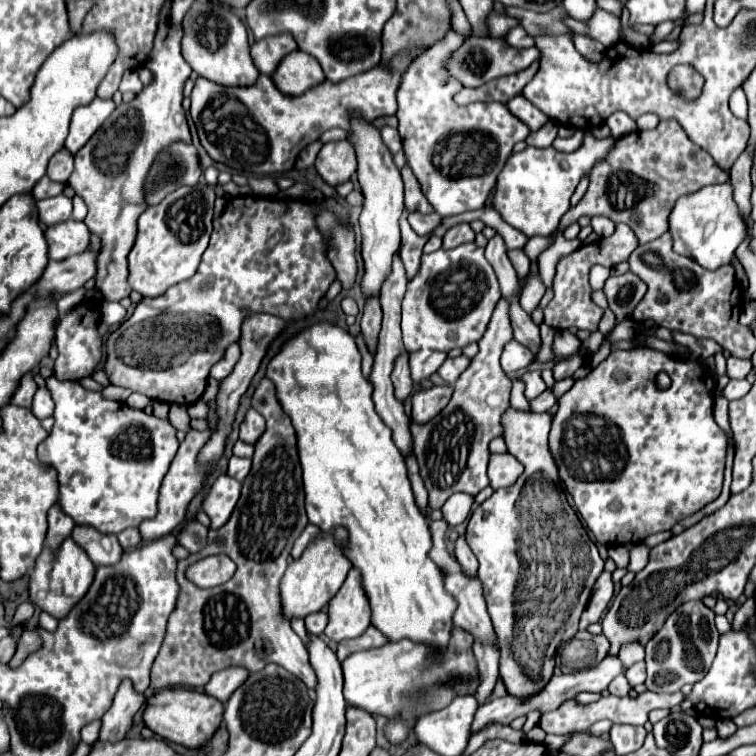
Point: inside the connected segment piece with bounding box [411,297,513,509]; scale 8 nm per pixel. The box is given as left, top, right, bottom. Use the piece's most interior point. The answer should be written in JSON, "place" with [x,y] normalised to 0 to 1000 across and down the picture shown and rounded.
{"place":[598,595]}

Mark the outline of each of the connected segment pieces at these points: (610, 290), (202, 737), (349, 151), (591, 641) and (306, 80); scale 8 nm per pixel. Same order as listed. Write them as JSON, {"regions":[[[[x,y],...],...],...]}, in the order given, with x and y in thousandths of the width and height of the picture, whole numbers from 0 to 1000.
{"regions":[[[[829,358],[827,364],[808,364],[800,372],[798,385],[803,390],[806,409],[816,417],[816,425],[824,425],[835,417],[837,406],[851,396],[856,377],[843,364]]],[[[213,914],[213,919],[202,919],[194,925],[189,954],[202,970],[221,980],[237,983],[247,991],[266,991],[284,975],[287,964],[292,962],[295,943],[295,930],[266,914]]],[[[462,187],[430,189],[419,205],[417,224],[433,245],[446,247],[462,239],[464,231],[472,226],[470,197],[462,192]]],[[[766,835],[753,851],[745,851],[737,864],[737,880],[750,888],[771,888],[795,877],[806,864],[806,845]]],[[[385,67],[366,89],[366,94],[358,99],[366,118],[377,126],[401,126],[417,112],[425,112],[430,107],[430,99],[425,94],[425,86],[411,73],[403,73],[401,67]]]]}

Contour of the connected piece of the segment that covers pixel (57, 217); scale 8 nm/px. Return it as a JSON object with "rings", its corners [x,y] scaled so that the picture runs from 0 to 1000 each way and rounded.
{"rings":[[[86,258],[54,263],[49,266],[49,276],[52,276],[54,295],[70,300],[70,295],[83,295],[94,287],[94,263]]]}

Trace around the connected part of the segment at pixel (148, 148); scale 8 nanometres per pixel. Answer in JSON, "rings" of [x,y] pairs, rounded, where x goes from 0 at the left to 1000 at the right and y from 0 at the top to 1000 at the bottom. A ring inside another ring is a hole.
{"rings":[[[224,30],[210,36],[205,62],[194,78],[194,89],[205,102],[202,110],[173,136],[160,136],[136,168],[131,168],[131,173],[99,202],[99,224],[89,239],[118,276],[112,298],[134,319],[126,343],[126,382],[134,385],[142,398],[160,398],[173,388],[173,380],[168,377],[168,337],[179,321],[181,290],[194,274],[192,239],[200,218],[208,213],[210,202],[229,189],[253,189],[250,165],[239,142],[242,110],[253,99],[253,89],[239,73],[239,46],[239,36],[226,36]]]}

